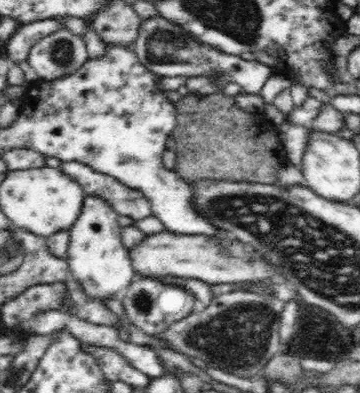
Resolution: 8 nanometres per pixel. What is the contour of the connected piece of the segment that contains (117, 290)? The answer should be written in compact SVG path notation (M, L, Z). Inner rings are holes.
M86 195L81 215L69 231L70 241L66 255L69 269L85 295L101 302L109 297L120 297L136 278L128 249L121 238L117 216L118 213L104 199L96 195Z

